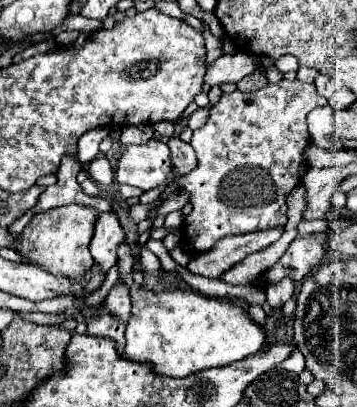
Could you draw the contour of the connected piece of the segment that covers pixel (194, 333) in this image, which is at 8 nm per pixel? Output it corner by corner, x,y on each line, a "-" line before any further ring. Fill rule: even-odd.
124,240
118,246
118,272
128,286
132,300
132,312
126,326
126,358
154,364
154,370
160,376
184,378
204,368
214,368
208,364
228,366
244,360
248,354
254,354
264,346
268,332
256,324
242,306
204,296
190,288
172,288
162,292
144,290
134,284
134,264
136,254
132,252
130,242

